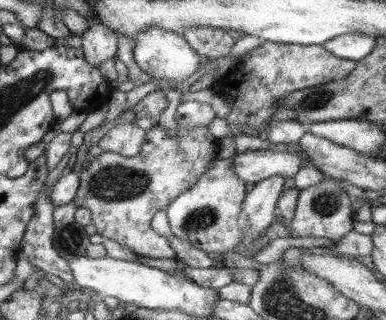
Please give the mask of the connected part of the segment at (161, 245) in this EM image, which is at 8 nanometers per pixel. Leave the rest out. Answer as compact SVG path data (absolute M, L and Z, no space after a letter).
M157 125L151 127L144 135L141 151L136 156L125 157L115 152L106 152L93 158L89 167L78 173L79 188L73 203L78 207L87 208L92 214L92 224L97 227L97 234L126 246L138 256L149 258L176 258L177 253L171 247L165 236L151 230L149 222L157 214L157 210L169 207L175 198L182 192L190 190L197 184L215 162L217 157L218 141L208 128L177 128L177 136L170 136L165 128Z

